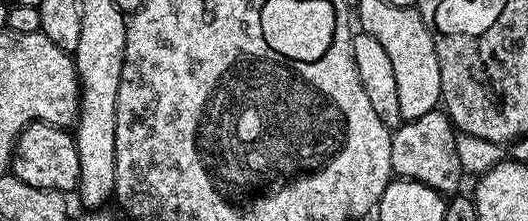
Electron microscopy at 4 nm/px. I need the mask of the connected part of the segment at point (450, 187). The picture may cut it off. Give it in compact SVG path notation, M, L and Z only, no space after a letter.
M436 109L413 121L405 120L394 130L390 143L390 163L397 178L417 181L441 195L452 195L459 190L456 188L459 187L460 180L465 180L466 174L458 159L457 130L447 113Z

